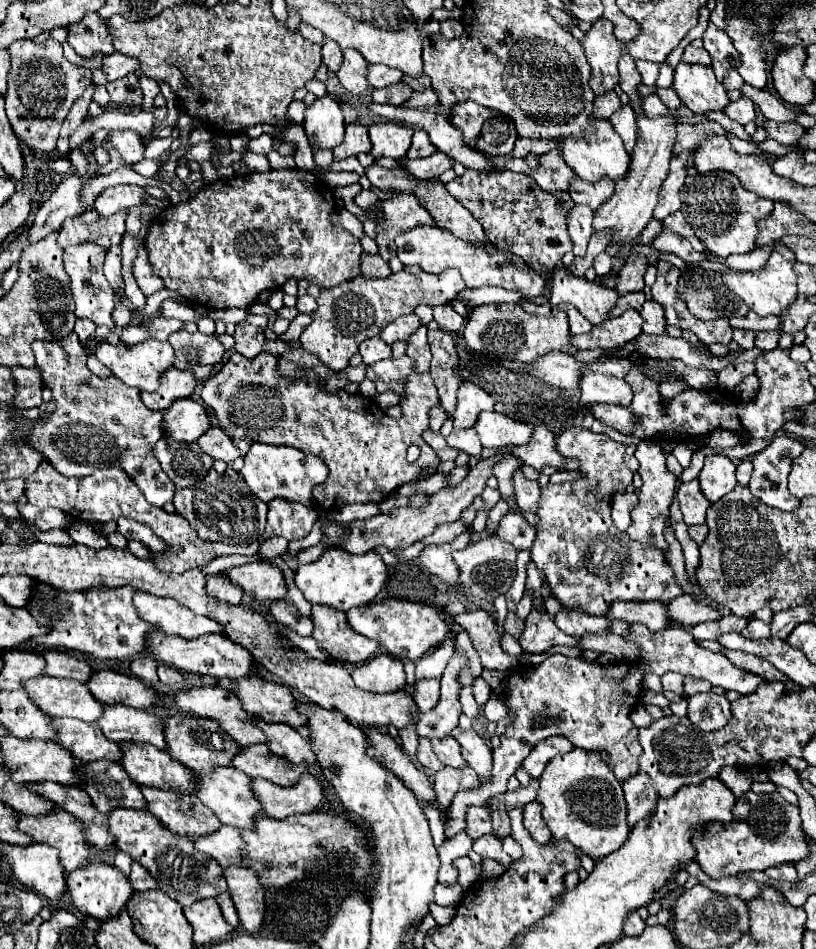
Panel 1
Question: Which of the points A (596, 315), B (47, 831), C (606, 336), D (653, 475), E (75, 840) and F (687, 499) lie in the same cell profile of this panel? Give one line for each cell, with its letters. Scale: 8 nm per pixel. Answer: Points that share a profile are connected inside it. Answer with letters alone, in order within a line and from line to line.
A
B E
C
D
F

